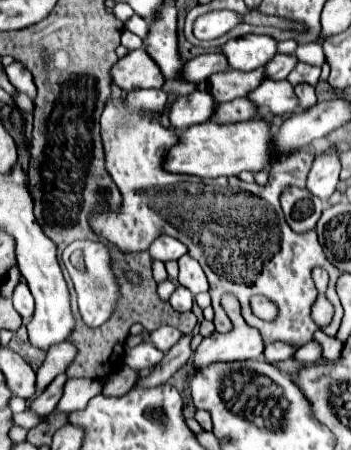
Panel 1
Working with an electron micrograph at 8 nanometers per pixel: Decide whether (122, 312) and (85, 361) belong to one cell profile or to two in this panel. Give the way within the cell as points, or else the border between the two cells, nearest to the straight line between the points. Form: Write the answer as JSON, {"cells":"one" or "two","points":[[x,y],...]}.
{"cells":"one","points":[[112,340]]}

